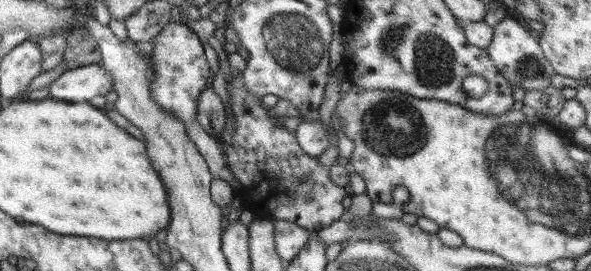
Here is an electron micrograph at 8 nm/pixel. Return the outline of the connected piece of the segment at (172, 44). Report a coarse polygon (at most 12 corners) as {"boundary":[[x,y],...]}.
{"boundary":[[170,23],[152,40],[152,101],[171,111],[214,178],[238,180],[196,119],[210,65],[194,31]]}

